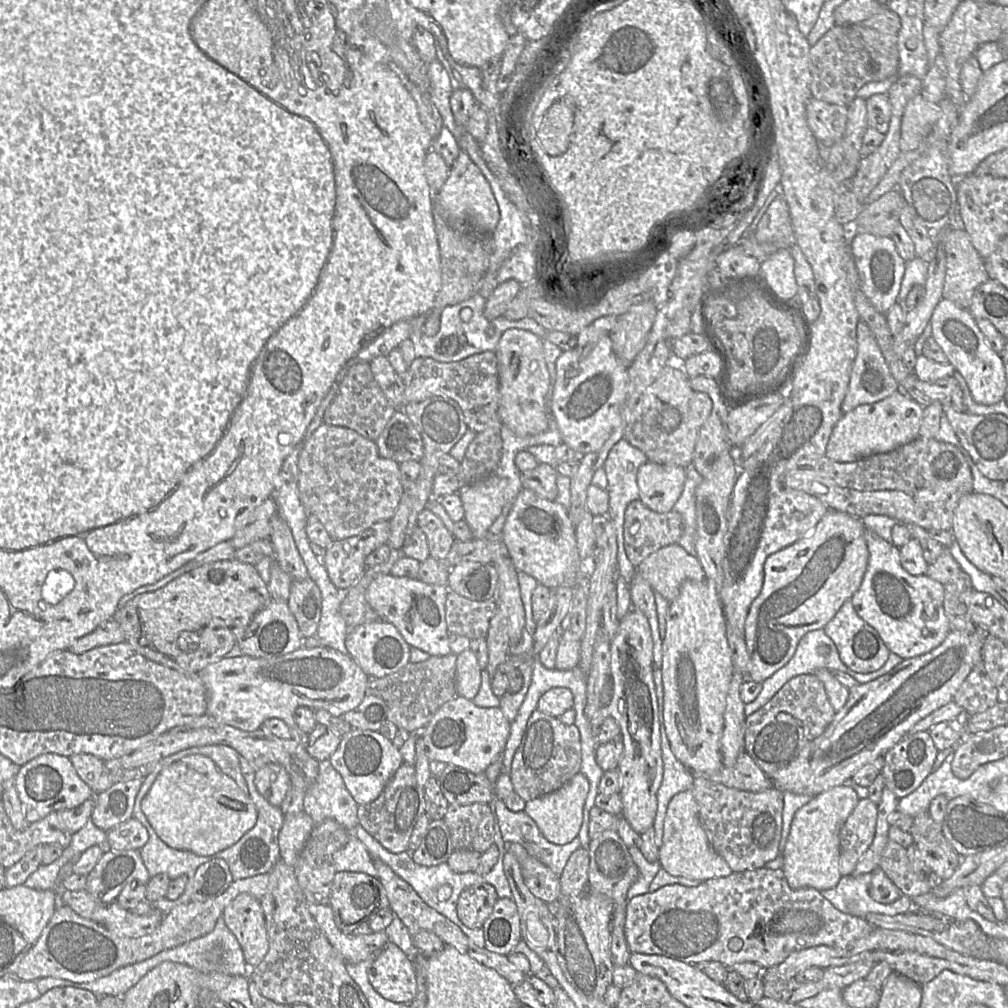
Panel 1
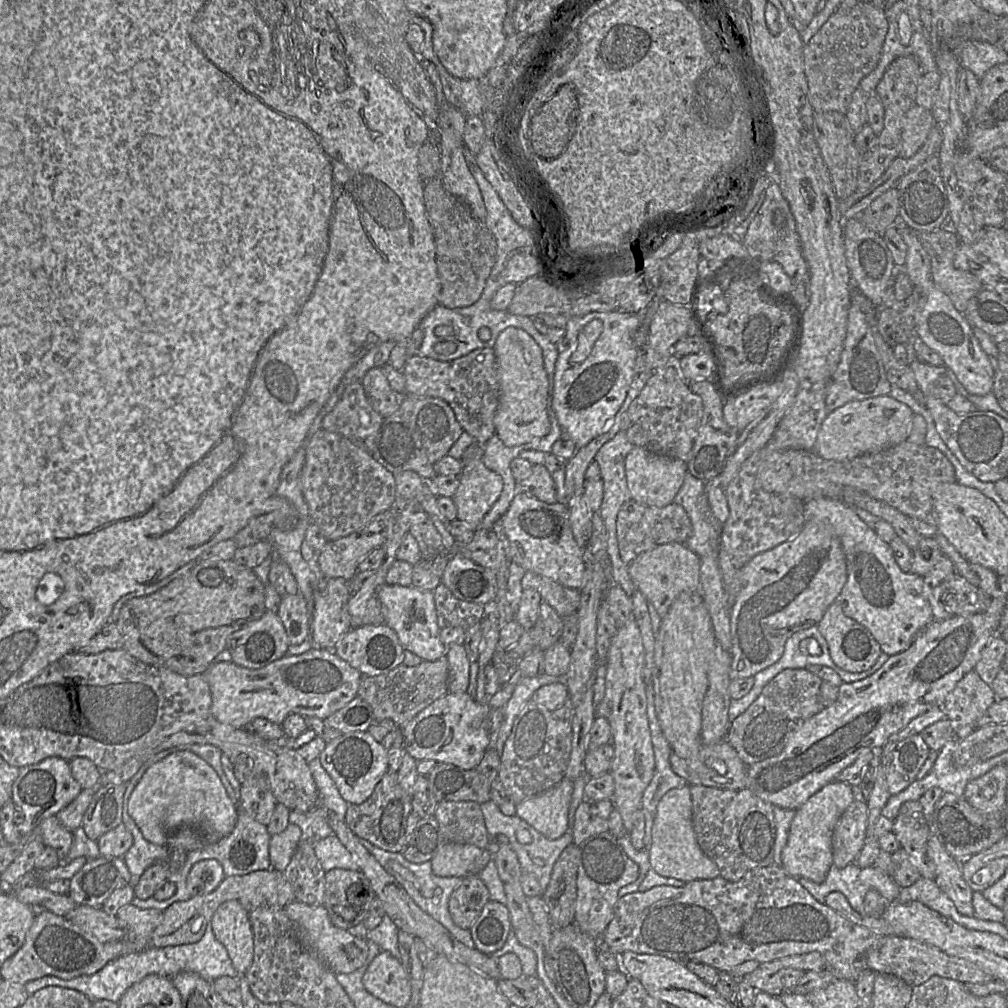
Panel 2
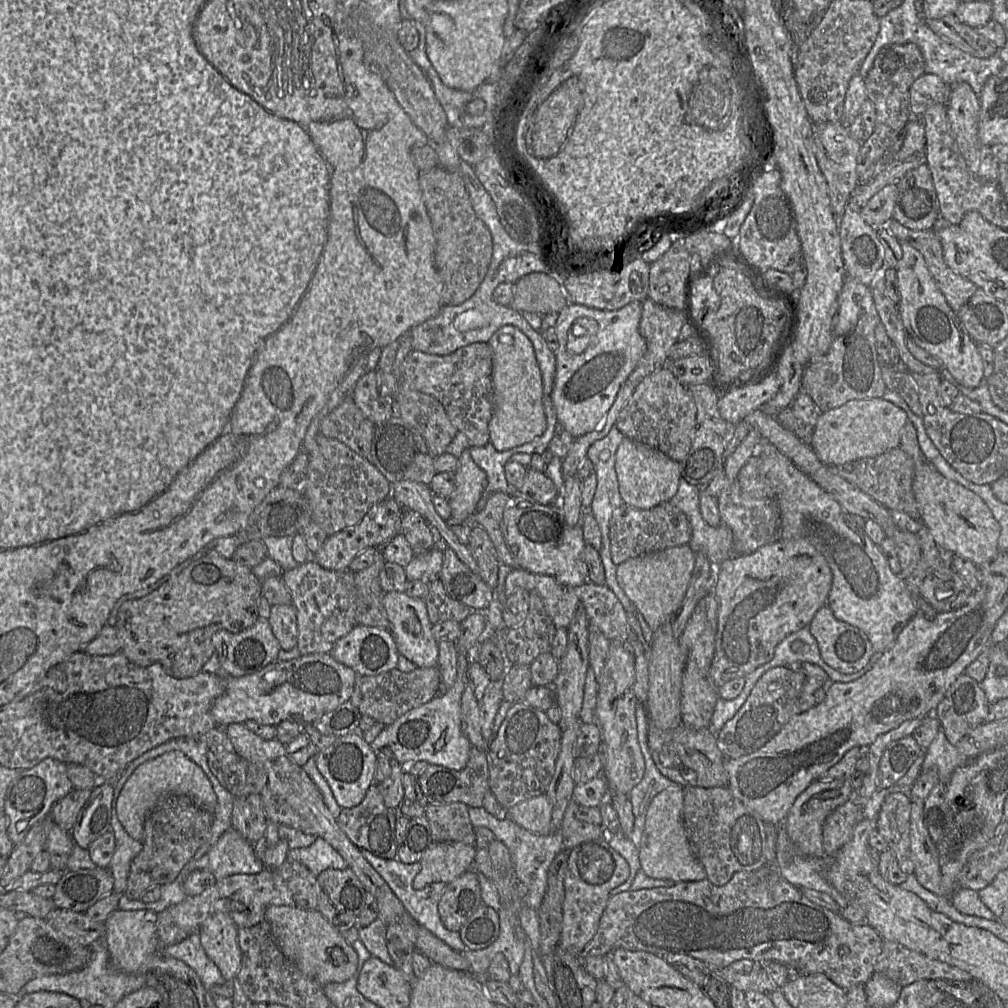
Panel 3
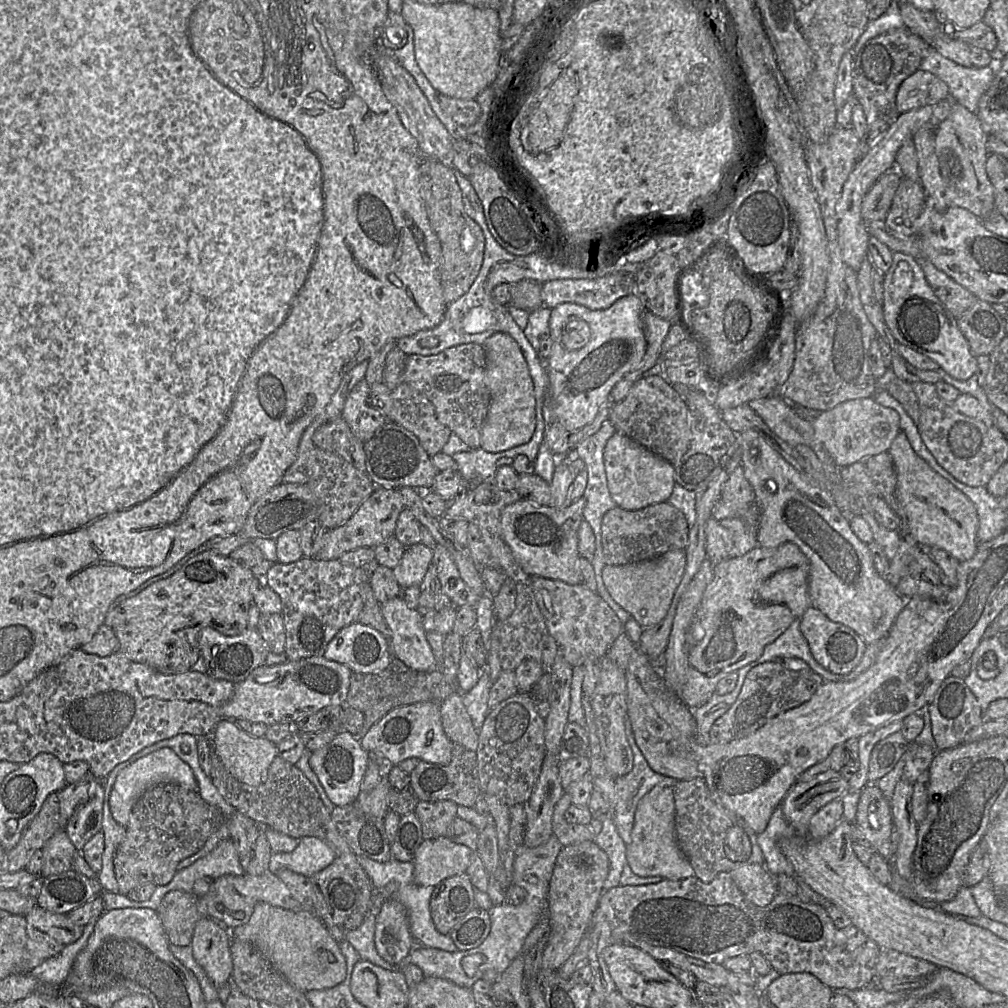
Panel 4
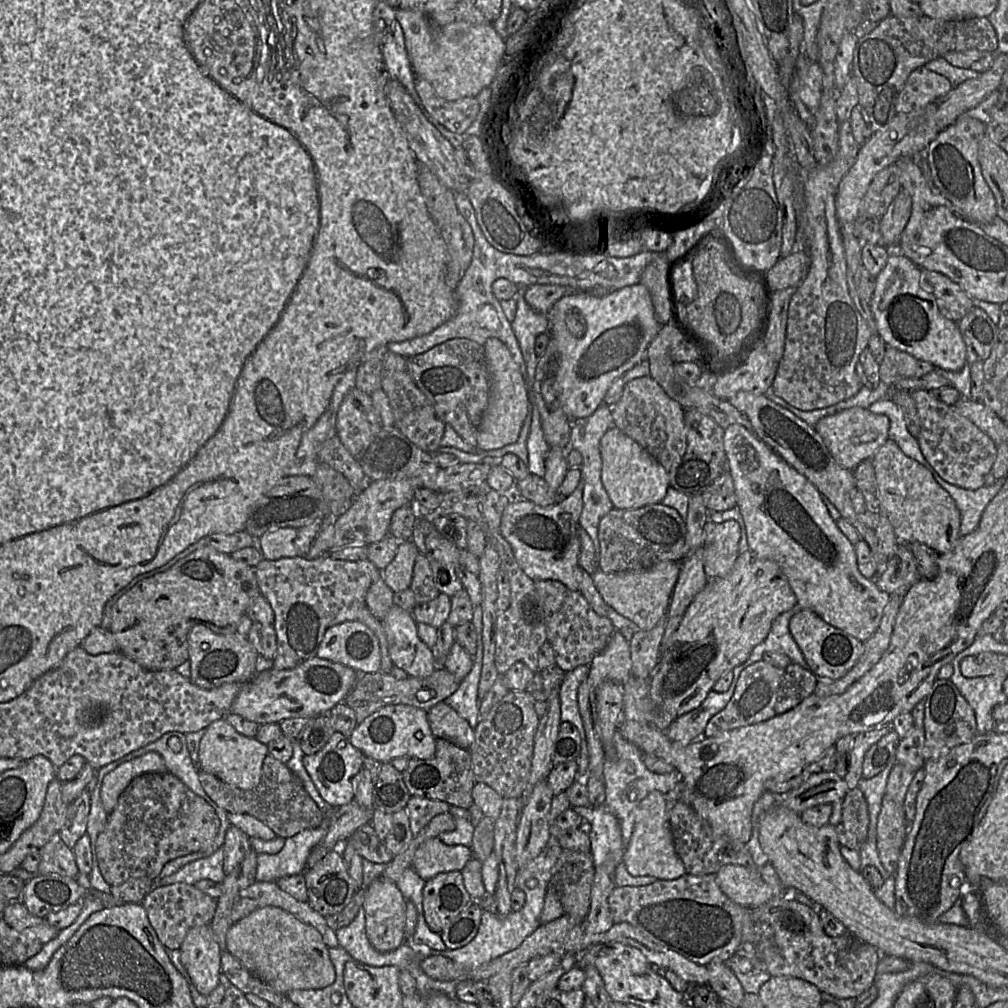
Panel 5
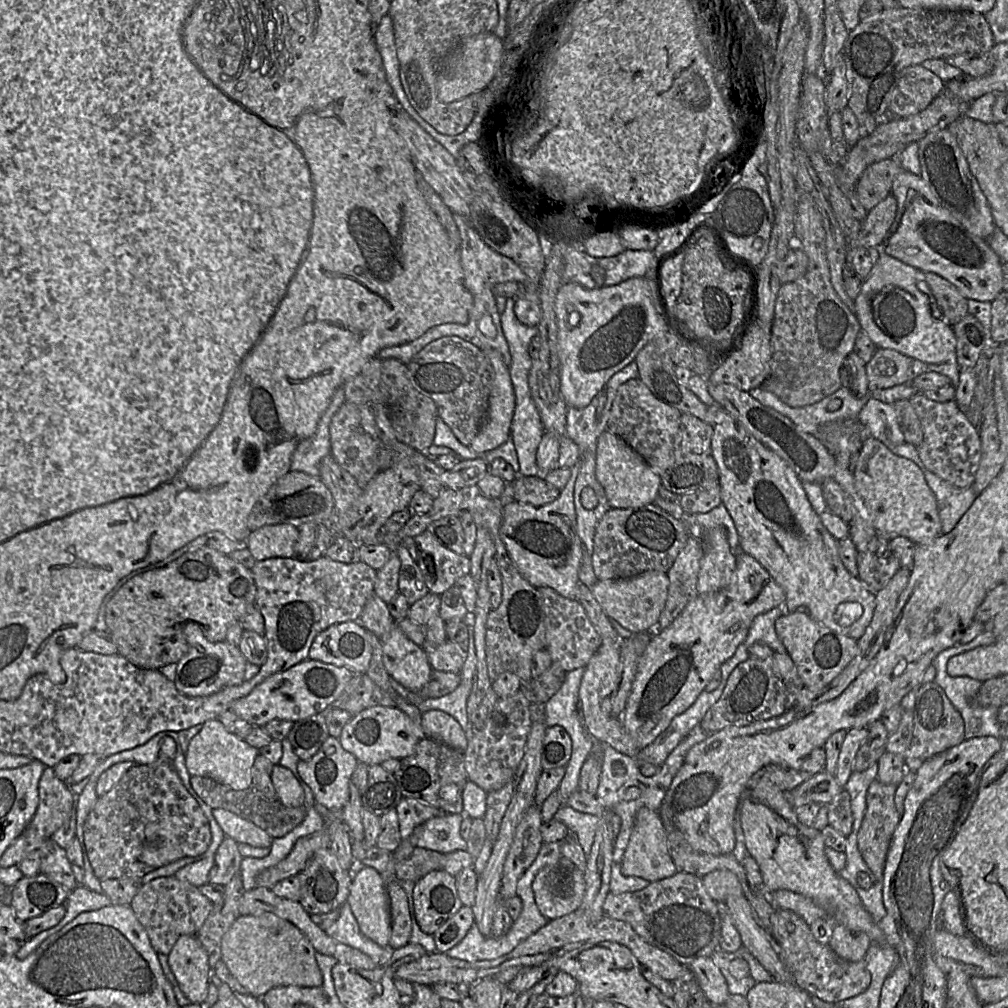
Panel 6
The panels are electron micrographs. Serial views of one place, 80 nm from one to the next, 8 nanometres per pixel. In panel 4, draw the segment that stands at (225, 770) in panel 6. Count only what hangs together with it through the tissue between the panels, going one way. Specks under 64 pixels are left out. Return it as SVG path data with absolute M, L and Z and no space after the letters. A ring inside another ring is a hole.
M222 719L215 726L212 731L212 747L232 775L252 786L257 786L266 779L268 767L278 756L276 744L265 737L257 738L248 734L231 719Z

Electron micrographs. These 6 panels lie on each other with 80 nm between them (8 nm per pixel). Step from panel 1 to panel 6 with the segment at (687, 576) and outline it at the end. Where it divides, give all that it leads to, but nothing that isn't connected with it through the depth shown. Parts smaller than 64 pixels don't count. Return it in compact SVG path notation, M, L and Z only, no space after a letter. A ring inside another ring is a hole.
M646 571L629 578L597 580L592 593L606 615L632 633L652 632L658 627L669 587L666 572Z

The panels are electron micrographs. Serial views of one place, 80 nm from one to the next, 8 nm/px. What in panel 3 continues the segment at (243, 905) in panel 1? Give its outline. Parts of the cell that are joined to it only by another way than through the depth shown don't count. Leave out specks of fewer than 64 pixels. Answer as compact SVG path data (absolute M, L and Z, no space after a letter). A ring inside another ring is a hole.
M219 912L209 916L197 931L203 949L225 980L236 978L241 966L238 930L229 915Z

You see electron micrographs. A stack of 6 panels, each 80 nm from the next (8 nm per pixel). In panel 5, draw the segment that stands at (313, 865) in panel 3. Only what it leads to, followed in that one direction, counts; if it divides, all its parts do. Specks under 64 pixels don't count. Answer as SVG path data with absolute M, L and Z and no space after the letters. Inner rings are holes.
M325 827L303 830L287 838L277 854L259 854L255 881L277 881L282 877L303 874L307 870L309 855L326 835Z

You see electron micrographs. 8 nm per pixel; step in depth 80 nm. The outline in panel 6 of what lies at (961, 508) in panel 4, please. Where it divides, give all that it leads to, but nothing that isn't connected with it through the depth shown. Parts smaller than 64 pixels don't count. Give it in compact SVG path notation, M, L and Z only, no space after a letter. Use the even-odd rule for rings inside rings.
M872 437L867 438L860 451L851 458L853 475L852 504L864 520L883 537L906 537L916 544L928 544L943 534L935 494L928 486L922 470L911 460L894 454L885 444Z

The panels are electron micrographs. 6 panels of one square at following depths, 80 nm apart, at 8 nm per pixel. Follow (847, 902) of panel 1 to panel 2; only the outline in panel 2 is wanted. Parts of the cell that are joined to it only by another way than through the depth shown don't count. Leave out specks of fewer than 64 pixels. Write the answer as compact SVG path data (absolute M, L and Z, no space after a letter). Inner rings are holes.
M855 863L844 868L832 865L822 883L815 883L805 878L797 880L820 902L823 902L831 892L842 893L852 908L858 912L863 911L865 896L870 889L877 890L890 902L895 901L900 895L899 886L887 873L873 866L860 868Z

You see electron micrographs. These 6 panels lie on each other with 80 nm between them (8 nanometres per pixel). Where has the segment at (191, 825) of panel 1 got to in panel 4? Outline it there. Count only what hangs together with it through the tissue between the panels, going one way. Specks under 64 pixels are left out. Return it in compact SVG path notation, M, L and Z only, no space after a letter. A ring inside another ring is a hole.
M162 748L152 752L124 768L117 776L108 800L109 809L114 820L125 827L138 798L147 789L165 783L175 783L189 790L197 790L197 781L191 767L181 760L171 748Z

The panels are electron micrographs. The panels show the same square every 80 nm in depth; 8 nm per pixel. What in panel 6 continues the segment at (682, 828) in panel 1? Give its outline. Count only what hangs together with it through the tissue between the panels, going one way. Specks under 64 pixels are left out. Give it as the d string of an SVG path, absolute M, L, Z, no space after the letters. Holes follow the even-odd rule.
M643 806L637 811L632 835L621 862L626 875L638 876L650 882L671 877L679 872L670 855L667 832L658 810Z

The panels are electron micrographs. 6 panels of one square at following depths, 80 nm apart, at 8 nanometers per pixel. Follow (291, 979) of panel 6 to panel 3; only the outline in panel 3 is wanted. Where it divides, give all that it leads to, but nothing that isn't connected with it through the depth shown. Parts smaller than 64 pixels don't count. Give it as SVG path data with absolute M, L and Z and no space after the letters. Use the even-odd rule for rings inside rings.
M269 906L265 920L270 924L274 938L285 957L306 976L320 985L344 982L358 968L358 954L318 910L306 910L298 906Z

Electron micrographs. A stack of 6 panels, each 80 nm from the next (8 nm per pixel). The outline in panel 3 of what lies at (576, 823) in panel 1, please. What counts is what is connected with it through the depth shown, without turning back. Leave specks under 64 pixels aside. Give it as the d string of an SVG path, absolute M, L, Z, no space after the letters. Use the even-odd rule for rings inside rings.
M543 793L528 798L509 808L509 817L525 829L548 835L555 831L552 823L553 805Z

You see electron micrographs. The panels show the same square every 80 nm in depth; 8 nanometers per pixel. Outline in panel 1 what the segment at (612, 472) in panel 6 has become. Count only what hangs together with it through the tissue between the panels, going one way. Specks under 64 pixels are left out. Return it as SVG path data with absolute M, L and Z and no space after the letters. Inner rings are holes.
M648 461L637 471L639 500L652 511L669 512L681 495L685 479L682 467Z

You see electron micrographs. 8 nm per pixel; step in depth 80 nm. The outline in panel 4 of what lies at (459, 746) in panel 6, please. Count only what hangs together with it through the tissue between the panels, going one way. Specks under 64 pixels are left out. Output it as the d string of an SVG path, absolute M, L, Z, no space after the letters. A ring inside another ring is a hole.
M460 689L440 704L442 726L447 737L454 743L475 751L479 743L479 731L463 704Z

